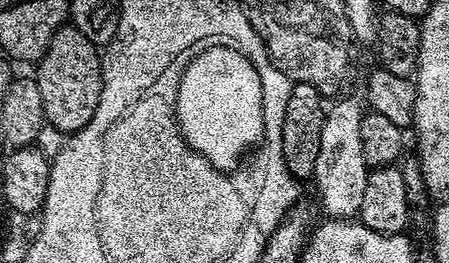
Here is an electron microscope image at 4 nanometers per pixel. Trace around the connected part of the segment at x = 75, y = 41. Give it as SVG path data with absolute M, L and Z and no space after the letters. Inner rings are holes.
M65 26L56 31L54 38L50 38L50 46L46 54L35 65L36 73L34 73L38 90L42 90L42 110L47 123L66 134L71 134L82 130L82 126L86 126L90 118L94 118L94 110L98 110L98 98L102 94L102 82L104 81L104 76L100 73L101 63L101 53L90 42L90 38L82 34L82 30Z

